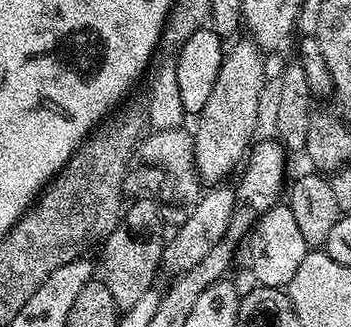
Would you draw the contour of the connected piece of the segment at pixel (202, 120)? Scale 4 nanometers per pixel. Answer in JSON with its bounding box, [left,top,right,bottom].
[192,39,264,186]

